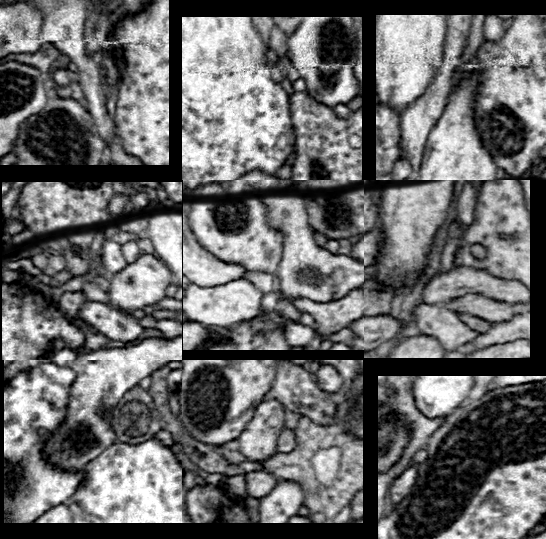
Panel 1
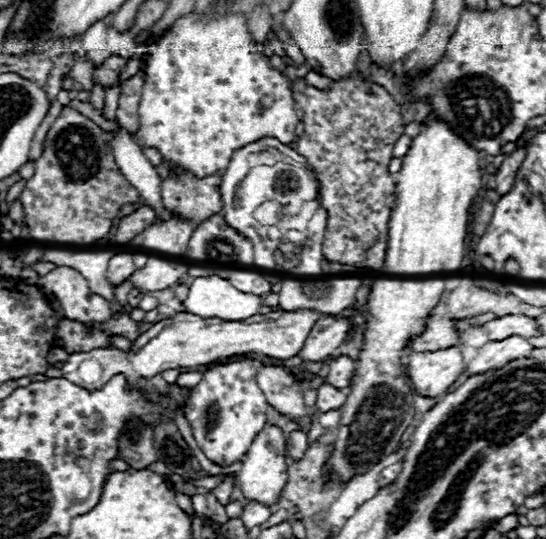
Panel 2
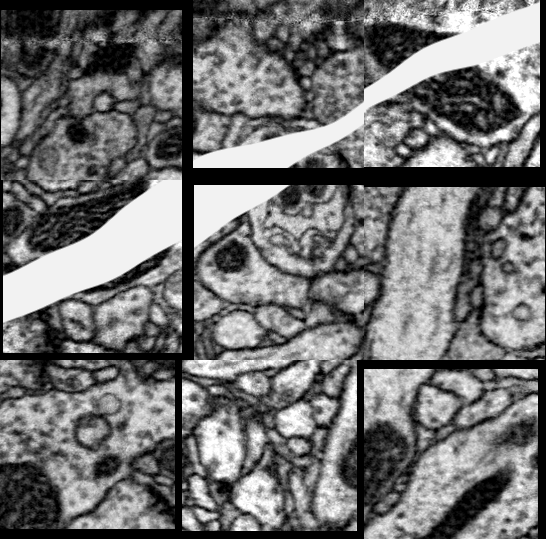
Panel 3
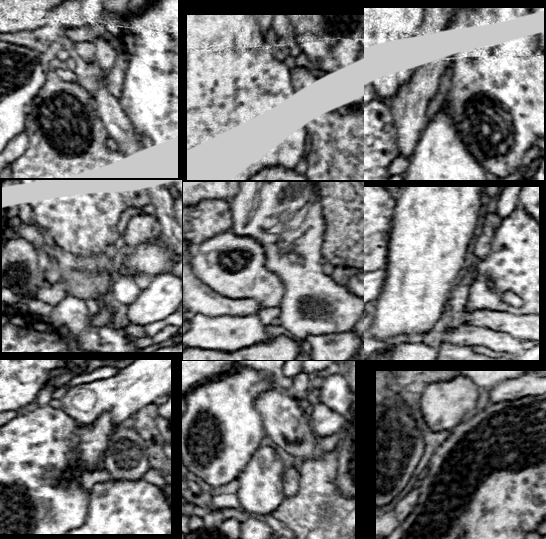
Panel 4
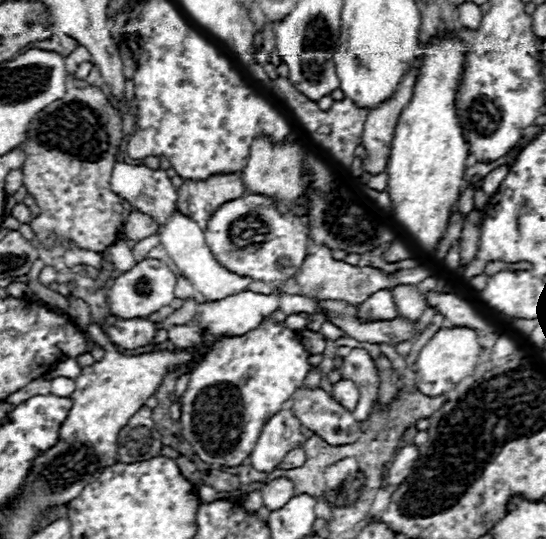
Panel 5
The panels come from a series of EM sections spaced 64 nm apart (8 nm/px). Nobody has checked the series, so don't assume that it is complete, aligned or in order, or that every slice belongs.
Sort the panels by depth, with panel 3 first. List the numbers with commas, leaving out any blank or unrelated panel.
3, 2, 4, 1, 5

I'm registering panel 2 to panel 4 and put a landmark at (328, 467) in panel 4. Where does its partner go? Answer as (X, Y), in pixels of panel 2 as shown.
(331, 440)

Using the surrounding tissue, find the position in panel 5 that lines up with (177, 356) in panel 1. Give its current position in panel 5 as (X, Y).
(185, 358)

